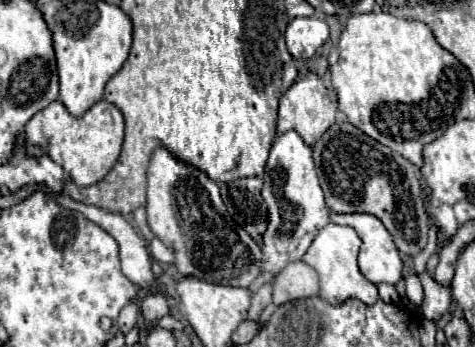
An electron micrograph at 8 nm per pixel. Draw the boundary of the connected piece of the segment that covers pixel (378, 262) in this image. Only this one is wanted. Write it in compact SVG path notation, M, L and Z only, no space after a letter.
M331 214L331 220L335 224L351 226L359 234L359 238L363 242L361 244L361 252L359 252L359 270L369 282L373 282L373 284L381 284L381 282L397 284L401 280L403 262L401 262L399 250L393 244L393 238L387 232L387 228L379 222L379 218L375 218L371 214Z

